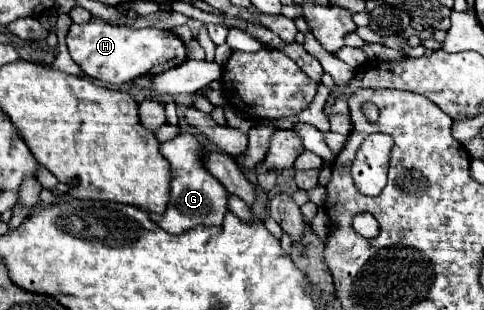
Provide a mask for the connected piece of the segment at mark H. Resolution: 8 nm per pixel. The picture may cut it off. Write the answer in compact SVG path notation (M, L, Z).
M90 20L84 24L72 24L66 42L72 60L82 68L82 72L108 84L124 84L148 74L156 76L186 60L184 42L170 30L158 28L130 28L104 20Z

